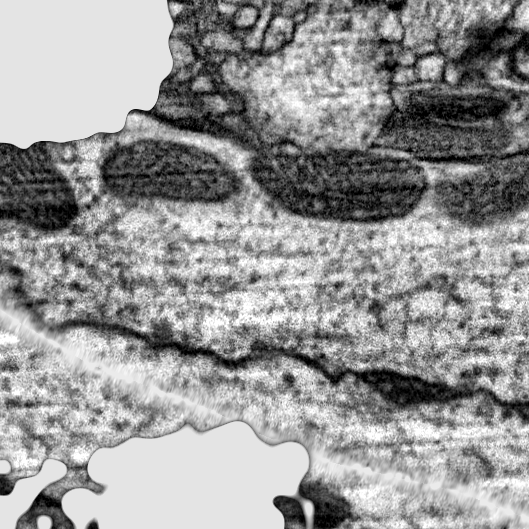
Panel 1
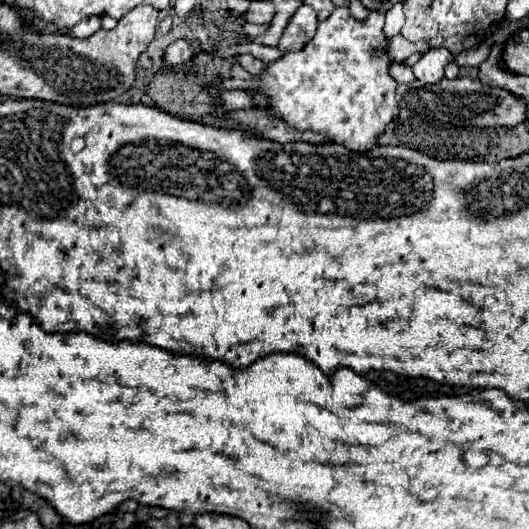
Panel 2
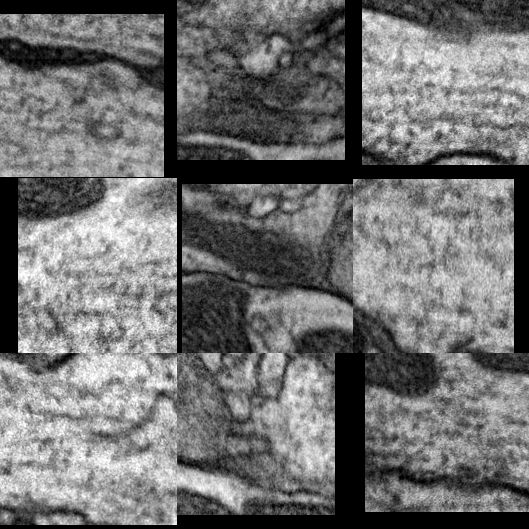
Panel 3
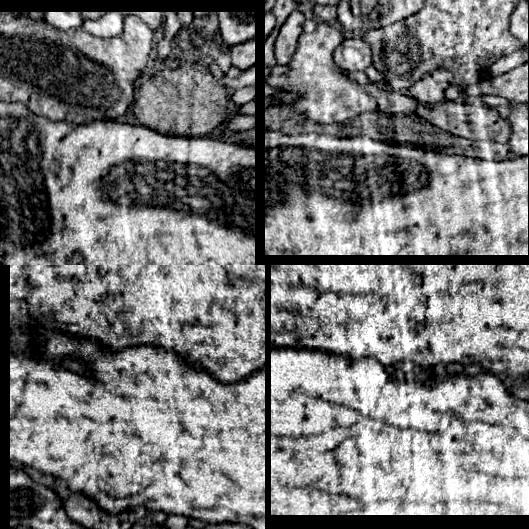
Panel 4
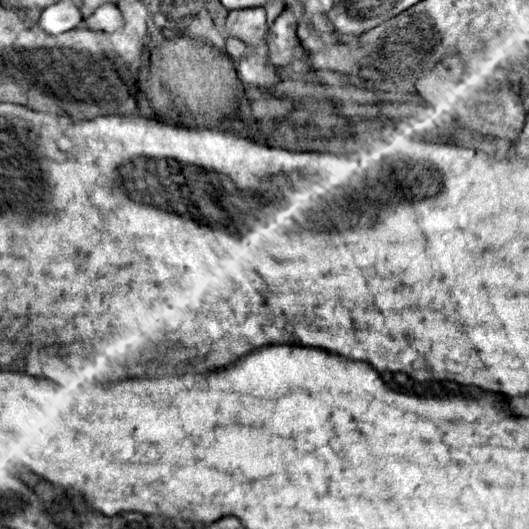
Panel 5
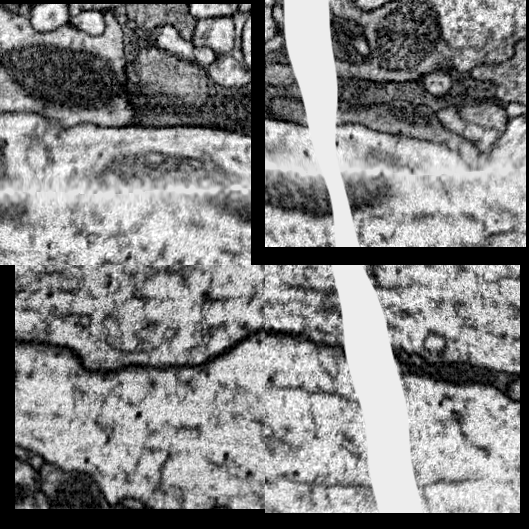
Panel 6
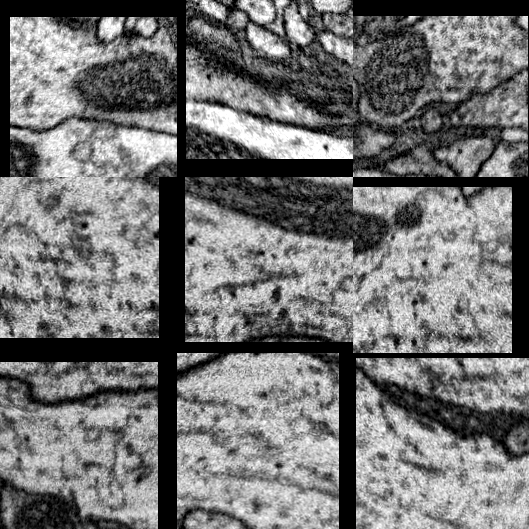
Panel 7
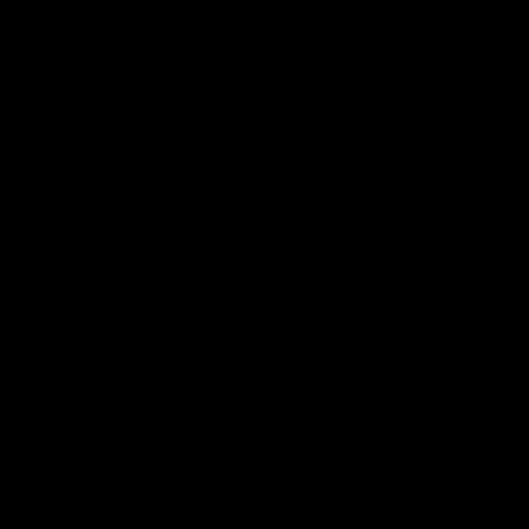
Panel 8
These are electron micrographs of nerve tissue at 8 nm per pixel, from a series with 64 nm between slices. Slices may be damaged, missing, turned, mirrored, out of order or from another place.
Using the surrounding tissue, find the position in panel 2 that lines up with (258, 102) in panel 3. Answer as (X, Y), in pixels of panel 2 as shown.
(433, 116)

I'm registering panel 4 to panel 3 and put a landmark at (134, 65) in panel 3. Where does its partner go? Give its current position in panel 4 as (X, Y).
(507, 377)

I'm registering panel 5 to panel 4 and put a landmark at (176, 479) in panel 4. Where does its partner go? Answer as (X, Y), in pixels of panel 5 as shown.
(173, 479)

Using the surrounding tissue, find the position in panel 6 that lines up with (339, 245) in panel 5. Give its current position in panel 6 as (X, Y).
(328, 223)

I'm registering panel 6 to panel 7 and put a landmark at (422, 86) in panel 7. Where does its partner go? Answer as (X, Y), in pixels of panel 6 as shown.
(433, 54)

